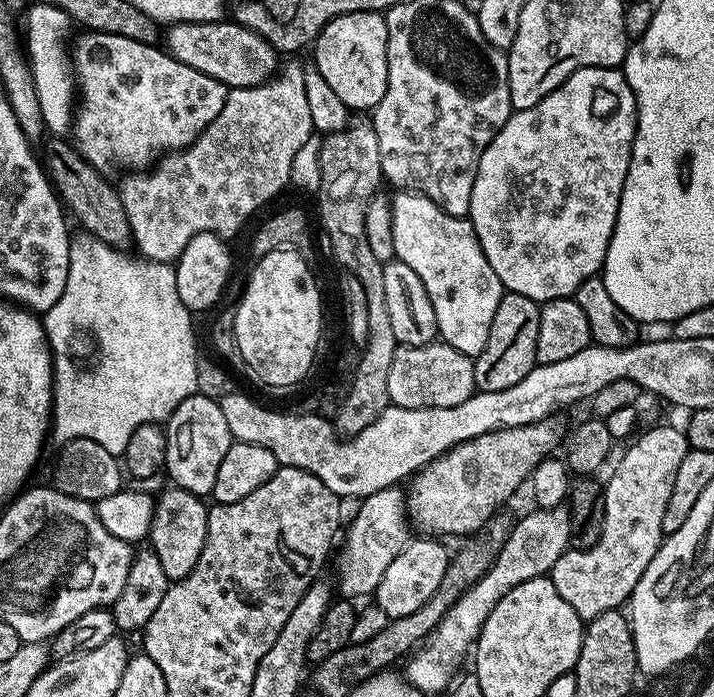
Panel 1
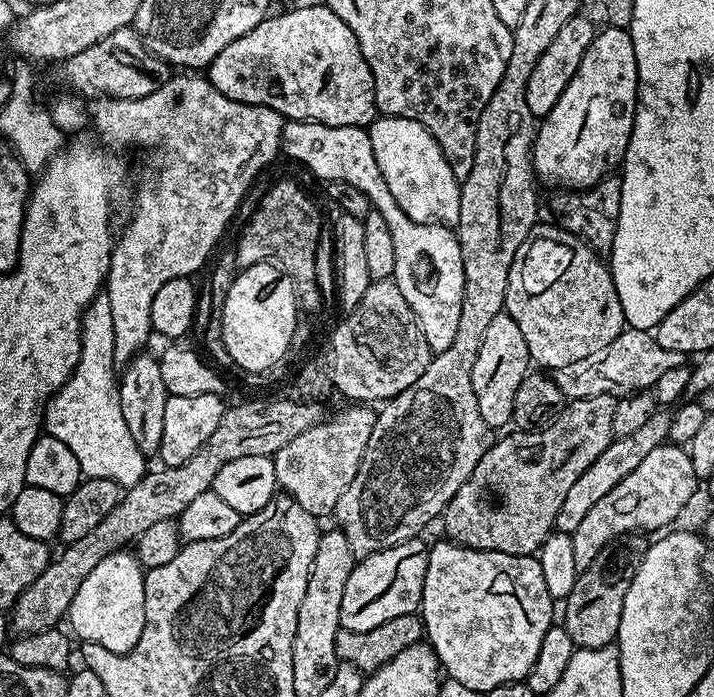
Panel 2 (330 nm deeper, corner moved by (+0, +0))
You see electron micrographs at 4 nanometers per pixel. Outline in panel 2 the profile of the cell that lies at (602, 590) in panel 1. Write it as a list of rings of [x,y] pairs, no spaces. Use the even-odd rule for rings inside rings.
[[[665,442],[650,450],[649,456],[632,473],[626,474],[606,498],[601,498],[590,509],[590,514],[582,518],[582,526],[570,534],[574,542],[574,566],[578,570],[588,568],[604,547],[627,532],[656,534],[672,526],[667,524],[674,523],[680,511],[691,502],[696,484],[698,477],[694,474],[694,462],[690,462],[687,447]]]

